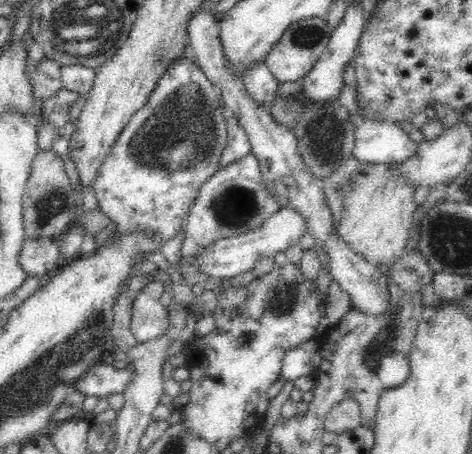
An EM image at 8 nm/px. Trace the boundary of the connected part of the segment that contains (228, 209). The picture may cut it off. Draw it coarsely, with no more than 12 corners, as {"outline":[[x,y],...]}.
{"outline":[[252,153],[202,185],[176,265],[205,286],[211,244],[261,226],[280,208]]}

